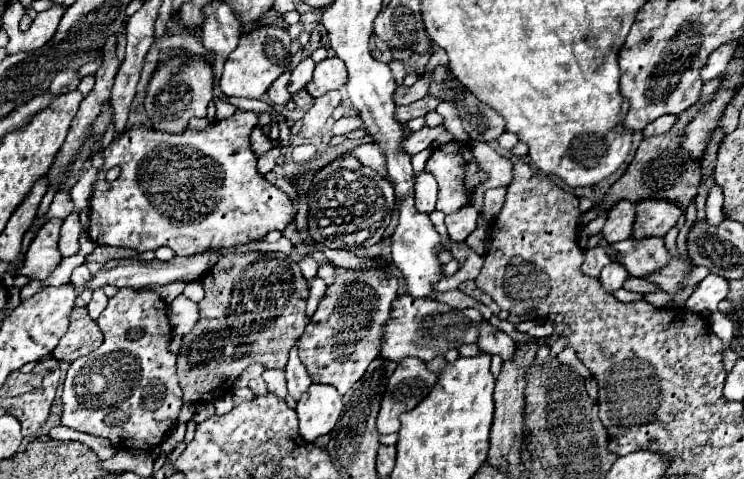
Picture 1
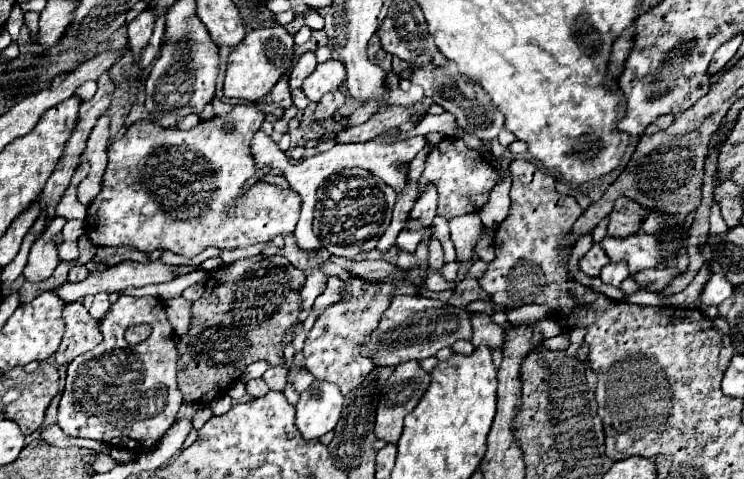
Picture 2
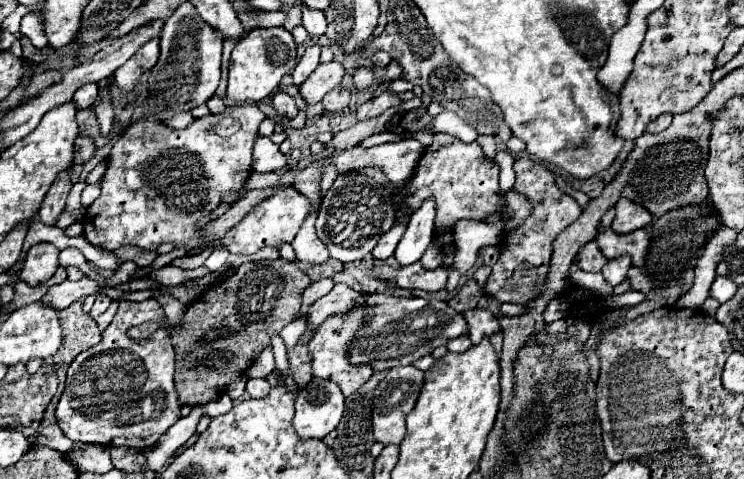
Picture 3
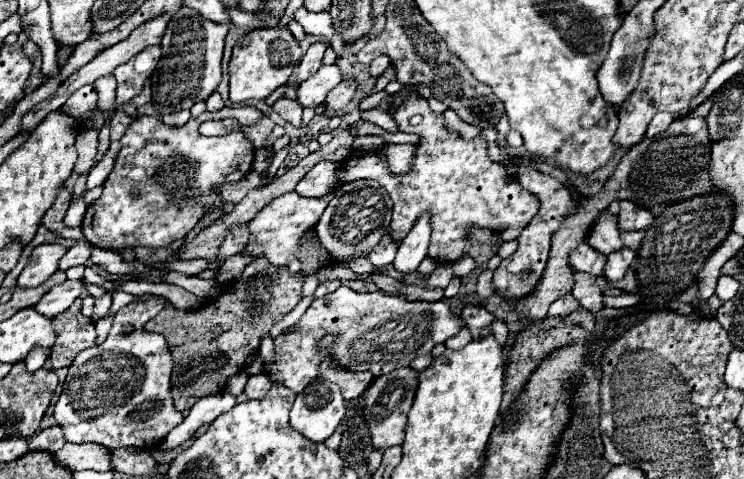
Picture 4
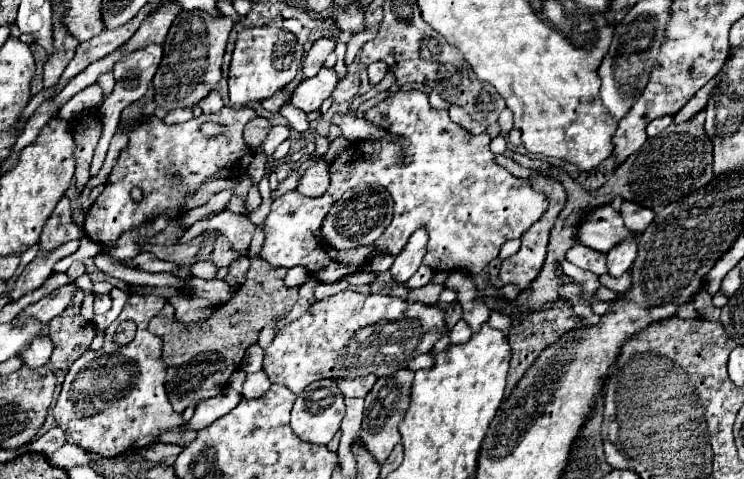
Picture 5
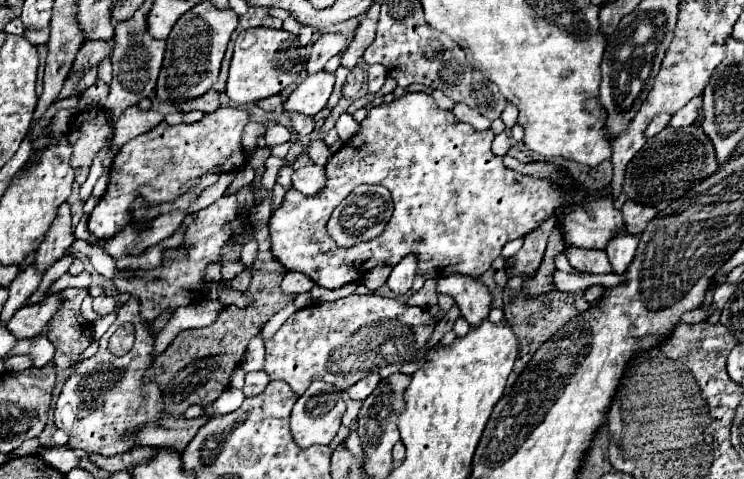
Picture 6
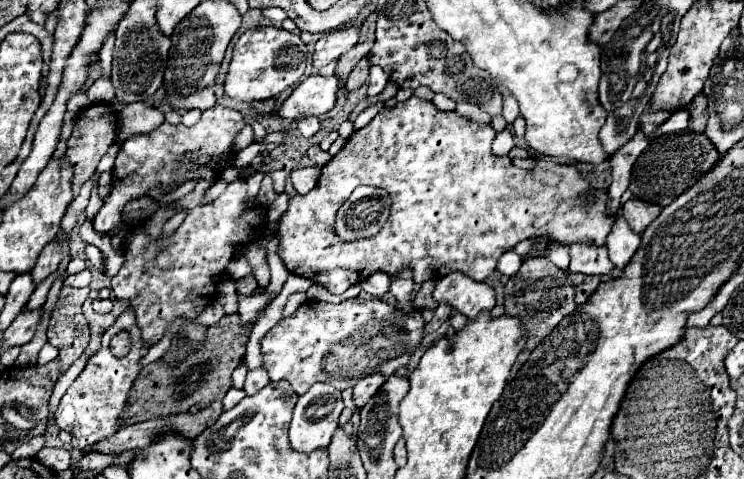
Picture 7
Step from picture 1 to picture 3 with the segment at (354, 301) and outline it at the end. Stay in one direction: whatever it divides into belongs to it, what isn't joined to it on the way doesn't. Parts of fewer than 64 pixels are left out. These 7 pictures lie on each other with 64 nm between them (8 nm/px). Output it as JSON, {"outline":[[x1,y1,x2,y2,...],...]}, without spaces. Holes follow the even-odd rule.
{"outline":[[358,304,352,306,348,312,340,314,340,316,328,316,320,326,318,330,314,332,314,336,310,338,308,342,308,352,310,352,310,358,312,358,312,374,316,378,322,378,322,380,330,380,334,384,340,386,342,394,344,396,350,396,352,392,356,392,370,376,372,376,372,368,370,364,352,364,348,360,348,348,350,348,350,342,356,338,356,334,368,326,370,322,370,316,368,316,370,308,364,306,364,304]]}

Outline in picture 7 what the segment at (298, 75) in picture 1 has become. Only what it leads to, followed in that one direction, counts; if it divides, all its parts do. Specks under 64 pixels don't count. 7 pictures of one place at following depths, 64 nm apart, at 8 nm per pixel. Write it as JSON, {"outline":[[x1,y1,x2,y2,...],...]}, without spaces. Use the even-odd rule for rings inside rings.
{"outline":[[338,30,338,32,322,34,322,38,316,42,316,50,312,56,314,70,326,66,332,60,338,60,356,42,358,42,358,30]]}

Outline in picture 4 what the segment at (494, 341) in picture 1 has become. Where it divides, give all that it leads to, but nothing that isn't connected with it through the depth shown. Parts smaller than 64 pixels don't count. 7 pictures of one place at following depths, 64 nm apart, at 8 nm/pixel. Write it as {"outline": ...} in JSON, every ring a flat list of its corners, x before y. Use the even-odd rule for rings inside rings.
{"outline":[[464,306,464,310,462,310,462,320,466,322,468,330,472,332,472,338,474,338,474,340,480,340,482,330,492,326,494,316,492,316,486,308,480,308,480,306]]}

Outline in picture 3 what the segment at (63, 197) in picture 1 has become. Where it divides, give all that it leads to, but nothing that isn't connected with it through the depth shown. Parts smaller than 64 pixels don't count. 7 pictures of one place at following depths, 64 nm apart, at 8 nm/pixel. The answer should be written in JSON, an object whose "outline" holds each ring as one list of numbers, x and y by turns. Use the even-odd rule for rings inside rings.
{"outline":[[78,182,78,184,74,184,72,186,72,190,70,190,70,194,68,194,68,202,66,202,66,212,72,212,72,214,80,214,80,218,84,216,84,212,86,212,86,208,82,206,82,202,80,202,80,192,84,190,84,182]]}

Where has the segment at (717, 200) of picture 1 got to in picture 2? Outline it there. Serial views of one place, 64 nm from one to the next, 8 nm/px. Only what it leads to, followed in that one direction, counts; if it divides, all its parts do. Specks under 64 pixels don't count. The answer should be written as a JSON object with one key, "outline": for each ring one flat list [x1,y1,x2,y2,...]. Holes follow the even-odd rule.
{"outline":[[712,202,712,208,710,208,710,232,712,234,724,234,724,232,728,232,728,226,724,224,724,220,720,216,718,202]]}

